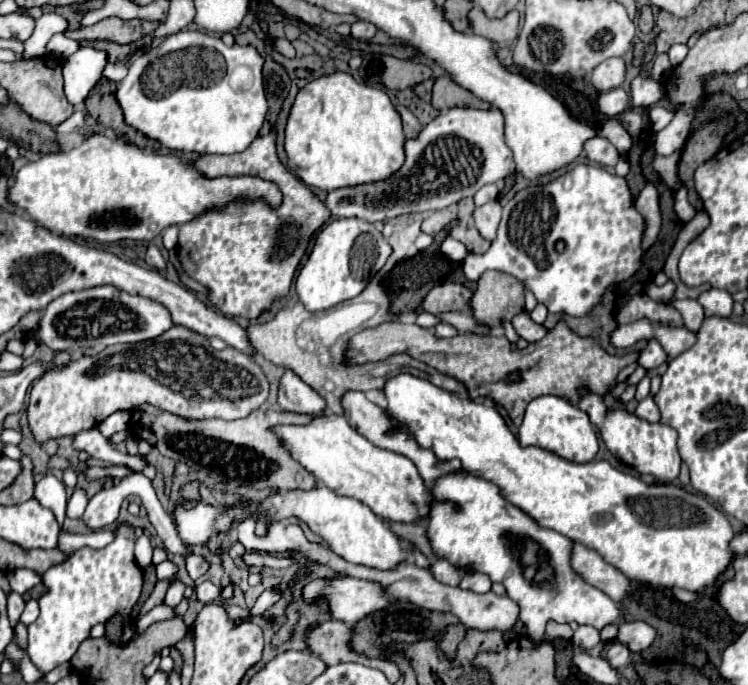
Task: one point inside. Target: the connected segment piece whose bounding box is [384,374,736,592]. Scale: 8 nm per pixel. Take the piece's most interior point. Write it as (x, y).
(659, 534)

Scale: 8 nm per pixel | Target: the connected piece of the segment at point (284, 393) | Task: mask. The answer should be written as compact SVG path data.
M286 370L280 382L278 406L286 412L320 414L320 410L326 408L326 402L324 398L320 398L320 394L316 394L316 390L304 384L292 370Z

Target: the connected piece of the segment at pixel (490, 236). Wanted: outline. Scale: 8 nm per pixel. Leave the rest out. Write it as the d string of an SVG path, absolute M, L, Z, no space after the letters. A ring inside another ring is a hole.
M492 200L480 208L474 210L474 220L476 220L476 228L480 232L480 236L488 242L494 242L496 240L496 230L498 230L498 224L500 224L500 214L502 214L502 208L498 204L498 200Z

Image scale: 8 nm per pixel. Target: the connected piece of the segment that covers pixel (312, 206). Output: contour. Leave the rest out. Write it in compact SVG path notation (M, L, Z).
M276 134L258 136L248 150L230 156L200 156L196 168L208 176L260 176L280 186L284 202L280 208L270 208L264 202L238 200L228 204L222 212L208 212L196 220L180 226L178 256L194 280L208 286L210 302L224 316L256 318L262 310L272 306L274 298L286 296L294 272L306 252L308 240L328 222L330 210L306 188L306 184L290 174L276 156Z

